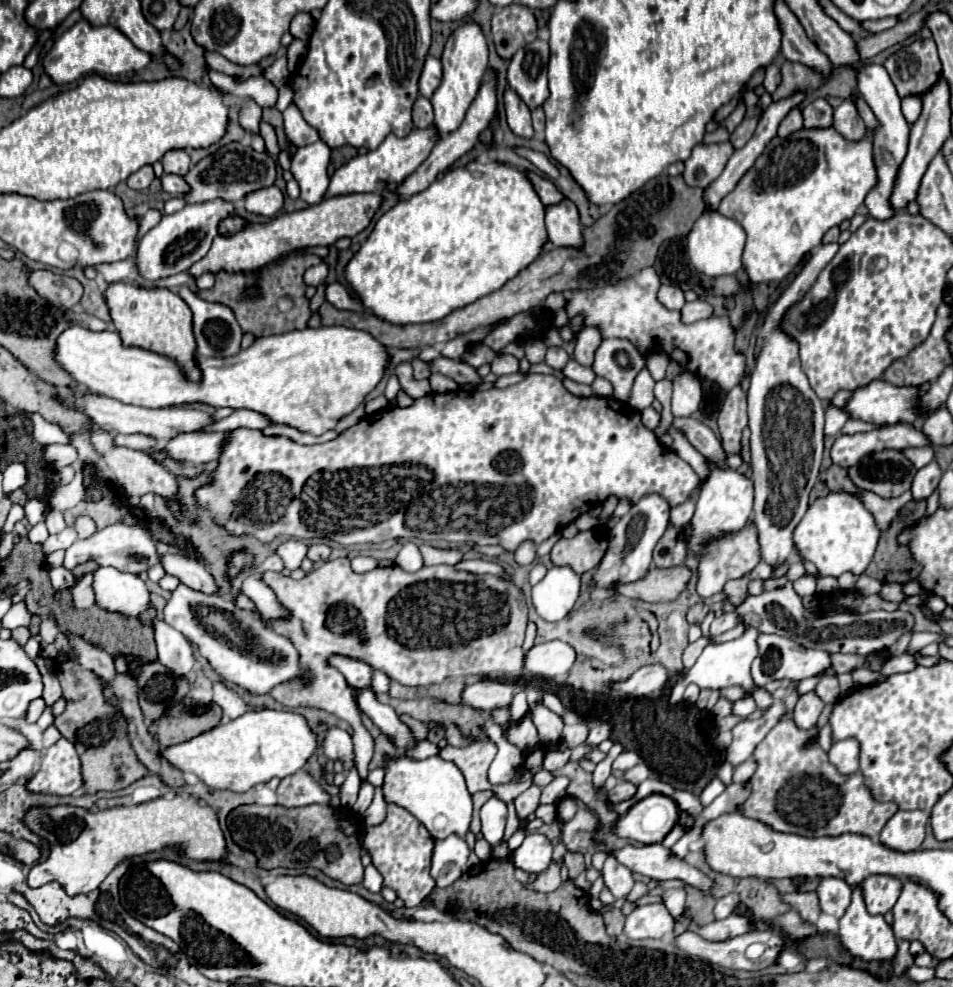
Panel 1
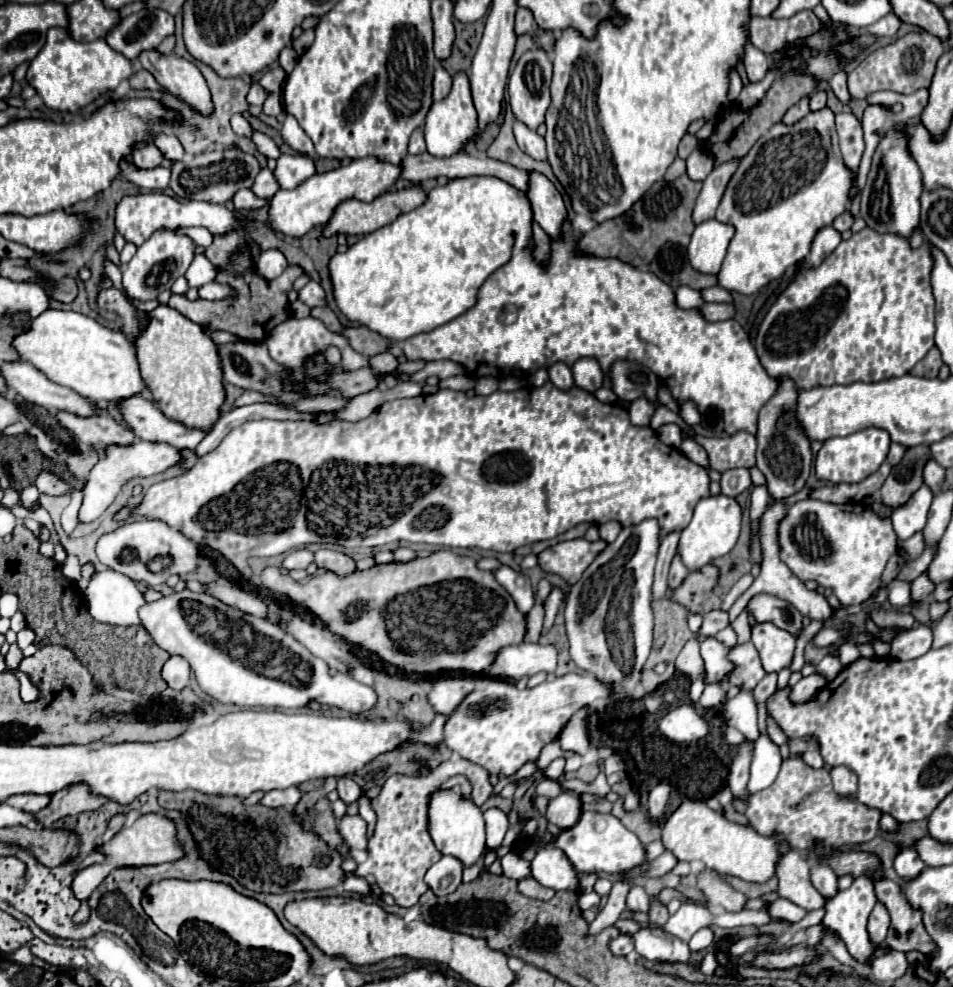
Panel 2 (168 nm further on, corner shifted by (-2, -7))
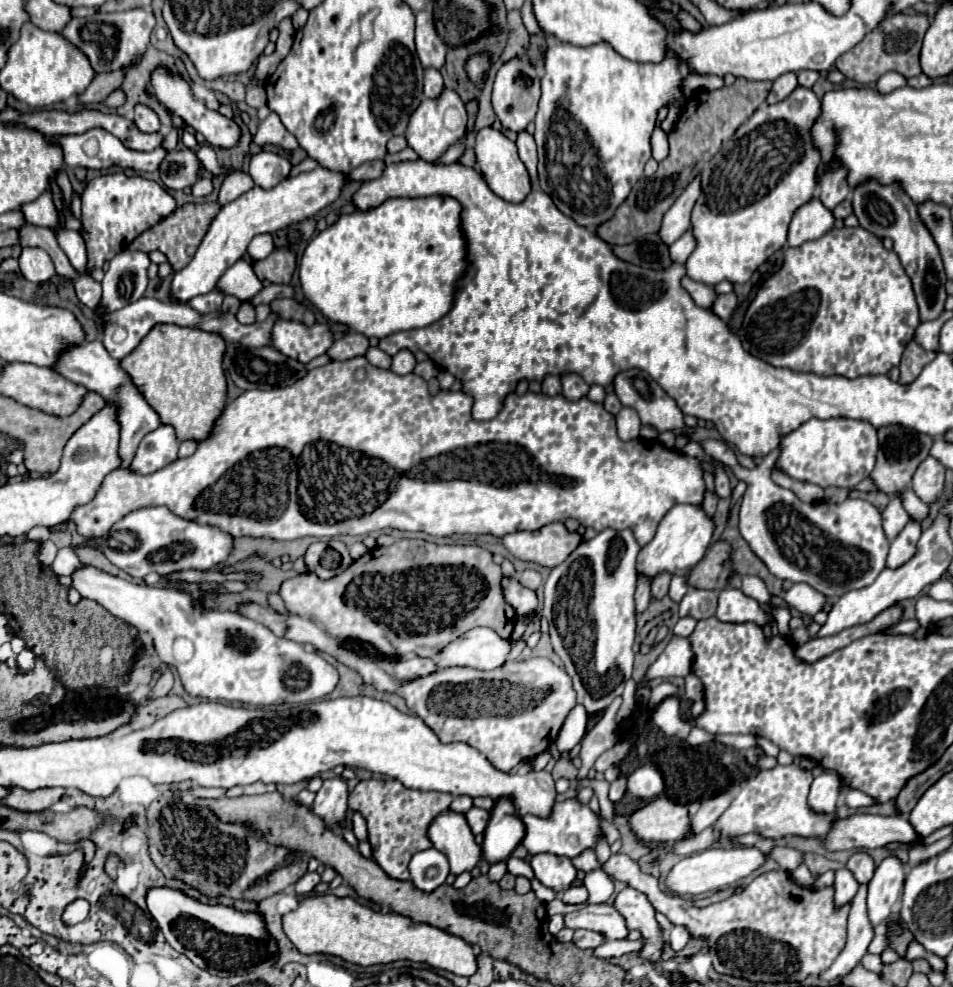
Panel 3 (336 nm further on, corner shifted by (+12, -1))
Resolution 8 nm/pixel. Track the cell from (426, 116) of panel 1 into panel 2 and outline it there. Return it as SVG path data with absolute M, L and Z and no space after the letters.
M424 126L416 128L410 136L410 148L408 148L410 154L422 154L426 152L426 144L424 144Z

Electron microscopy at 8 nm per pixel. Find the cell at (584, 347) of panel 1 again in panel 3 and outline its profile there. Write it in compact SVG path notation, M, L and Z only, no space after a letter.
M566 374L562 378L562 394L568 400L580 400L580 398L584 398L588 394L588 388L590 386L578 374Z

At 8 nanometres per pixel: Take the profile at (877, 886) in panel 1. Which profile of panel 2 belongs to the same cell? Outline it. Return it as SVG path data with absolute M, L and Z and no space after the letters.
M876 902L874 910L870 914L870 920L868 920L868 934L870 934L870 938L876 944L882 944L884 938L886 938L888 926L890 926L890 914L886 912L886 908L882 908L882 904Z

